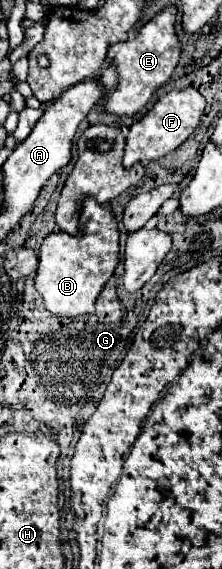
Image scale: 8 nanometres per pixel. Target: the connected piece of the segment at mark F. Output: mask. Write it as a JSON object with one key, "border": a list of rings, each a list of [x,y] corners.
{"border":[[[186,87],[182,91],[174,89],[166,97],[158,99],[154,107],[130,127],[126,137],[126,149],[124,149],[124,167],[132,167],[136,161],[144,161],[144,163],[154,161],[178,149],[198,127],[204,107],[206,101],[194,87]]]}

